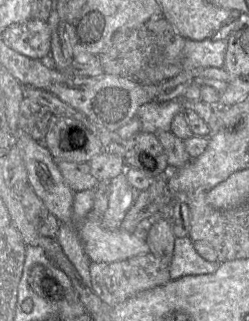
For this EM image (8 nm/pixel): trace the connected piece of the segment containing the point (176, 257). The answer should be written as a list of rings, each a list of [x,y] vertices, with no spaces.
[[[187,236],[175,241],[175,249],[170,264],[172,280],[187,275],[200,275],[214,273],[220,266],[220,261],[208,261],[195,249],[193,240]]]

